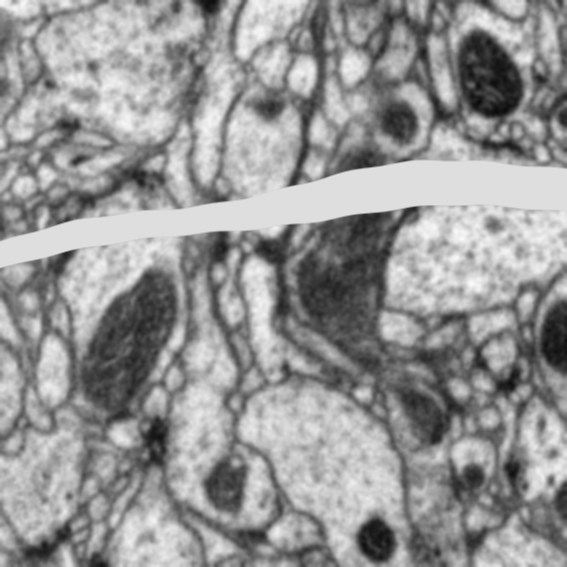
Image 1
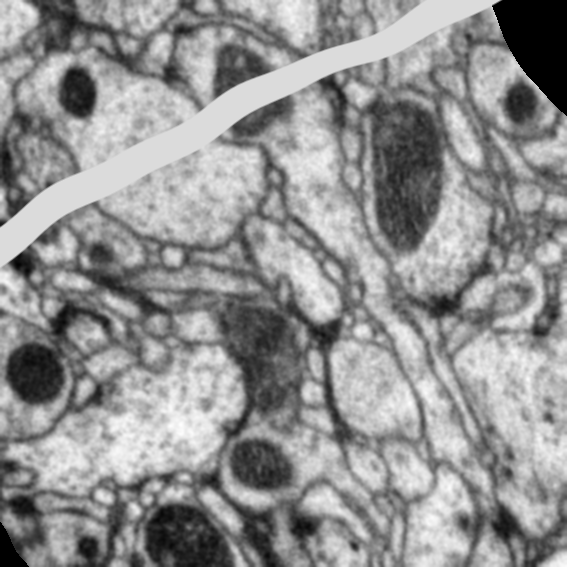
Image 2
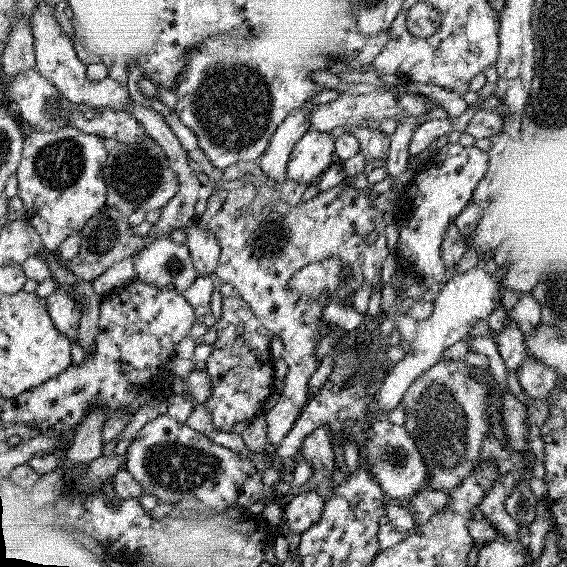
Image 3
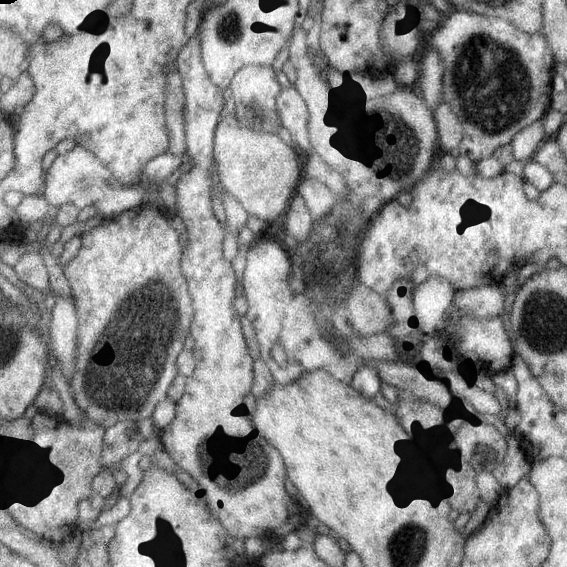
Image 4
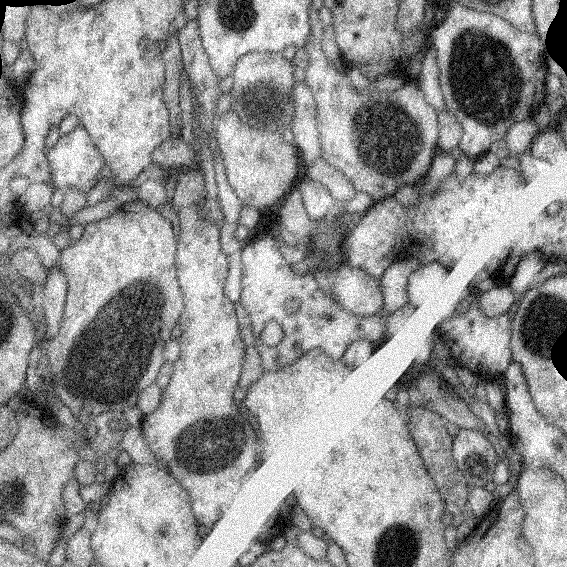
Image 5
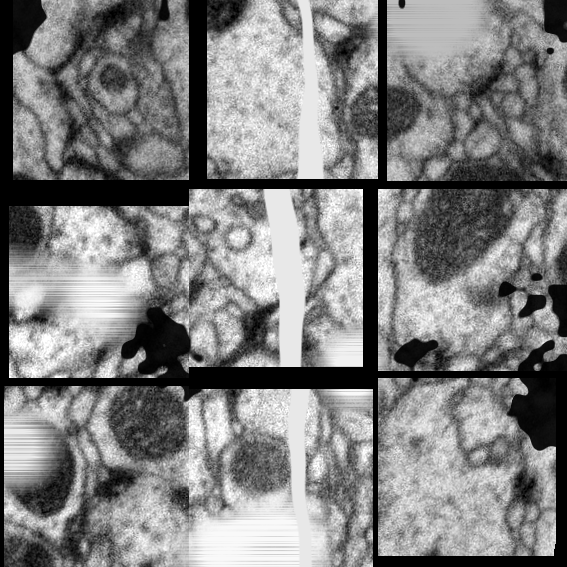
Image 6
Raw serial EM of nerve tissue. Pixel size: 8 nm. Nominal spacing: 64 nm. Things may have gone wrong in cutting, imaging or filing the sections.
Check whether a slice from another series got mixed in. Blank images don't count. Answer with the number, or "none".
3

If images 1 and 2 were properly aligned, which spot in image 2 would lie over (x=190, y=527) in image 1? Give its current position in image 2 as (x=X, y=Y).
(x=243, y=11)

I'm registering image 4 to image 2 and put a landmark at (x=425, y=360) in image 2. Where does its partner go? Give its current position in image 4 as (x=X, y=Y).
(x=187, y=164)

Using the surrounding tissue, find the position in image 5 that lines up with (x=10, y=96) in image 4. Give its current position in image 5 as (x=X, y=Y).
(x=11, y=71)

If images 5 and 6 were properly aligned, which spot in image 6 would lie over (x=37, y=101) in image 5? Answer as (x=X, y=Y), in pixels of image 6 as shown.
(x=511, y=477)

